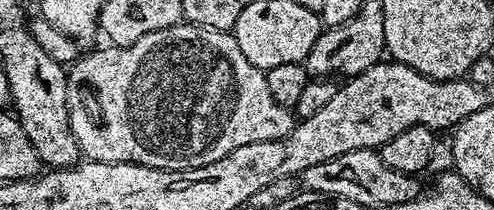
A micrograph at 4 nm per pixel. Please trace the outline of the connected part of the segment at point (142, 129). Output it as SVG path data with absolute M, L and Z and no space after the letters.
M179 24L167 27L164 30L152 31L148 35L142 36L137 43L130 44L129 47L120 49L105 48L106 50L96 50L93 54L88 54L75 63L74 69L68 74L68 118L72 121L72 128L77 132L83 132L88 126L88 110L80 106L80 98L76 95L76 90L88 89L92 93L92 98L96 101L96 110L100 113L100 122L104 126L92 126L88 130L88 135L83 135L82 146L87 157L94 162L133 162L146 168L171 172L174 170L193 170L202 168L206 164L214 164L214 160L222 160L222 156L230 156L234 148L242 148L242 144L262 144L266 140L278 140L286 138L292 131L294 125L294 114L287 106L280 106L270 96L270 90L266 84L266 73L246 60L238 48L235 37L228 32L213 32L204 26L194 26L191 24Z

